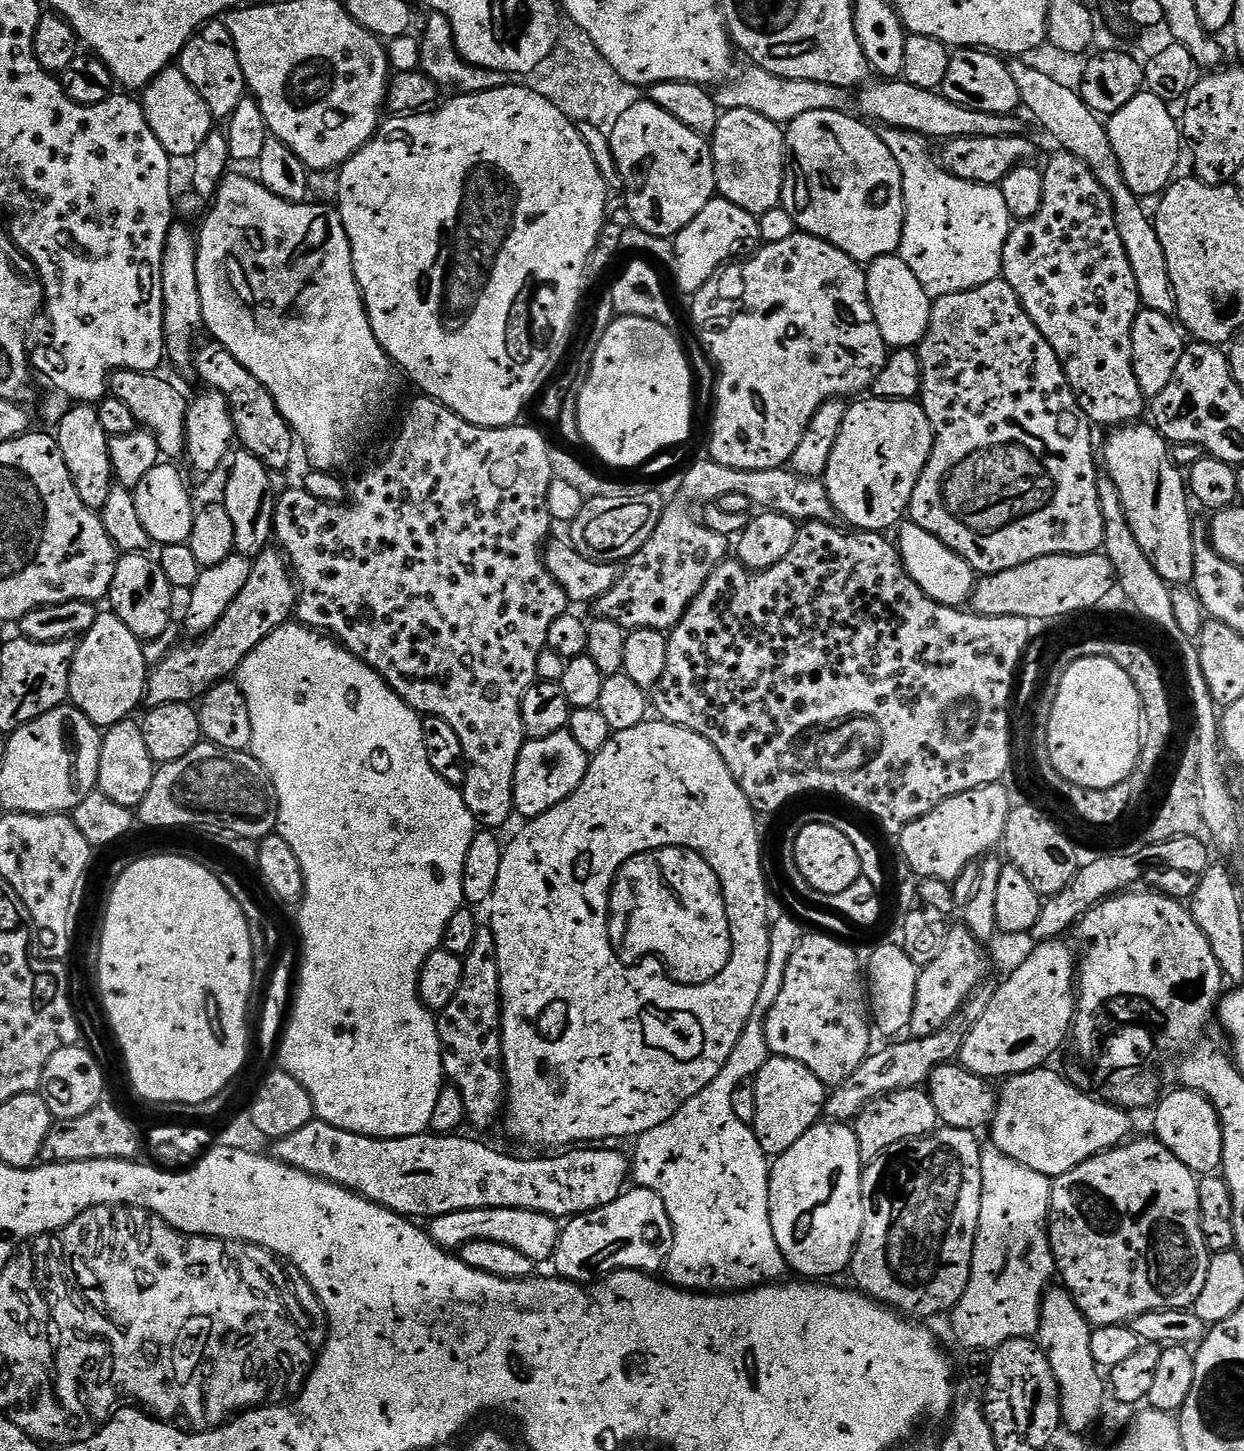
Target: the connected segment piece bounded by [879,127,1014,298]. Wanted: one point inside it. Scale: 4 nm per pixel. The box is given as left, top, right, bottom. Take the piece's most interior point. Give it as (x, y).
(954, 232)

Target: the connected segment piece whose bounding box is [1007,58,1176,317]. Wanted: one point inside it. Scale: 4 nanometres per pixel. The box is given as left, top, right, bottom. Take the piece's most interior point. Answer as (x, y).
(1059, 108)

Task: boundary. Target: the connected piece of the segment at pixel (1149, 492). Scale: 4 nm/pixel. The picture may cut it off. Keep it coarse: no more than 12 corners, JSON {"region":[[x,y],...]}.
{"region":[[1138,422],[1102,452],[1138,544],[1170,586],[1194,521],[1169,441]]}

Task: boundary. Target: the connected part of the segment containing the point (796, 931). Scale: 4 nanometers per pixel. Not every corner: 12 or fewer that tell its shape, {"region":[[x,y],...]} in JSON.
{"region":[[772,920],[754,1014],[718,1078],[635,1137],[631,1179],[670,1214],[667,1283],[697,1294],[786,1272],[770,1157],[734,1090],[802,935]]}

